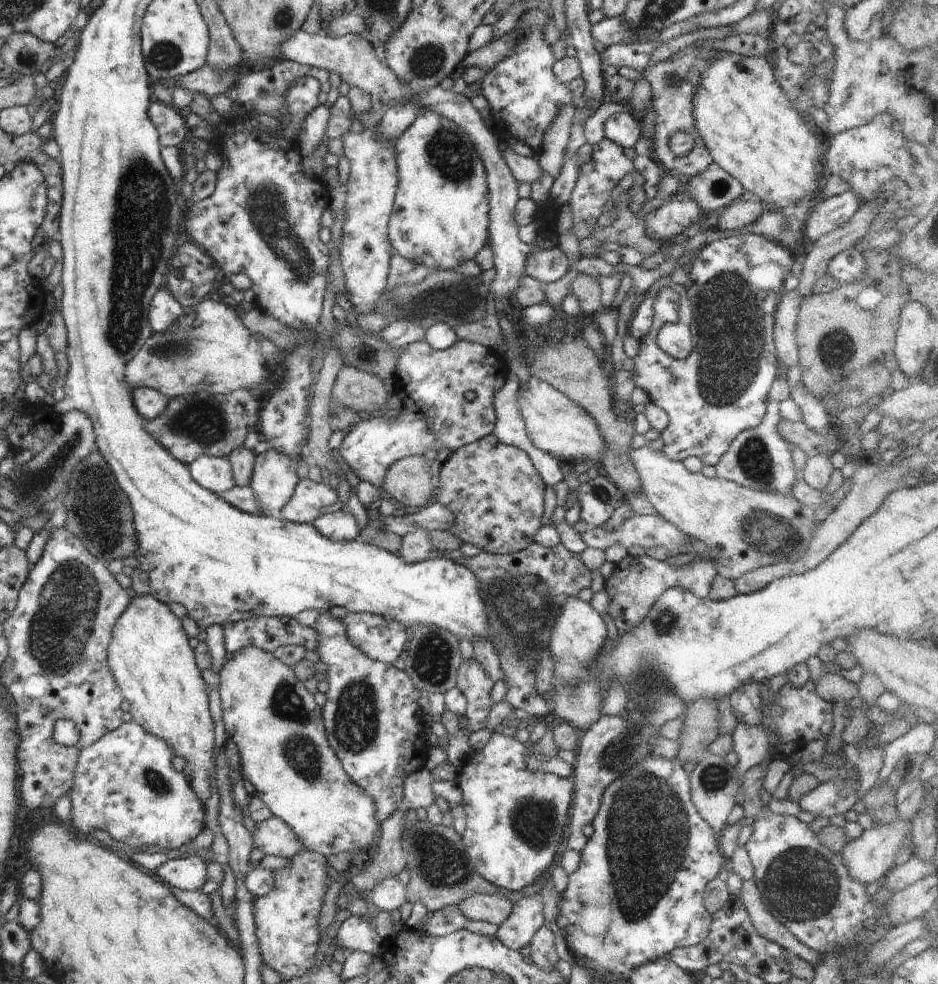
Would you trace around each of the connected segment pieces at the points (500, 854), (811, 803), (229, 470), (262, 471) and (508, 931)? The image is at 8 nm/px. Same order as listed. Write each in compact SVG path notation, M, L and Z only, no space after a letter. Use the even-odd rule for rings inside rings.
M493 732L481 752L473 753L464 760L466 766L459 768L455 781L463 794L462 808L466 812L466 829L461 837L471 863L488 882L513 893L521 891L528 884L534 884L551 866L556 855L564 850L574 794L571 777L530 771L526 767L526 761L519 756L522 746L522 742L516 737Z
M858 780L820 783L797 802L801 810L810 812L815 818L833 817L852 810L852 806L859 799L856 794L858 787Z
M199 456L188 465L191 477L200 486L219 495L236 487L233 468L228 457Z
M274 447L256 454L249 485L260 501L262 515L274 516L271 512L279 511L293 497L299 481L296 461Z
M539 896L522 897L513 905L508 918L499 924L496 933L498 940L517 951L530 944L534 934L546 926L542 909L543 903Z

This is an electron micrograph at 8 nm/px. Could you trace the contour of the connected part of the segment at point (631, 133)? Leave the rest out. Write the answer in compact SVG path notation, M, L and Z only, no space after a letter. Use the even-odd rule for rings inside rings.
M614 113L604 123L605 138L622 148L634 146L642 135L643 122L636 114Z

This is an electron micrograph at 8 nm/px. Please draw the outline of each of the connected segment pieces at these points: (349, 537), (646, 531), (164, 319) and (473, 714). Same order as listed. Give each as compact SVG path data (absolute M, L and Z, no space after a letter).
M336 512L320 515L310 522L311 525L323 536L332 542L348 542L359 538L360 529L354 517L348 512Z
M639 515L626 519L614 530L595 530L580 534L588 547L605 551L613 544L621 544L626 550L633 546L645 549L665 546L672 556L685 551L692 542L687 535L660 515Z
M160 289L150 301L148 318L154 333L164 332L183 314L183 306L168 290Z
M474 658L462 661L458 667L456 686L467 698L466 717L471 722L469 728L472 731L484 730L487 726L489 710L494 706L490 697L494 684Z

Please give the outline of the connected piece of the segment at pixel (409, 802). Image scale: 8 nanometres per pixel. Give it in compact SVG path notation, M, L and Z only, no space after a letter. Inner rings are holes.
M426 767L407 776L403 784L402 802L399 802L397 810L415 809L422 812L424 808L434 803L435 794L431 789L432 781L431 771Z

